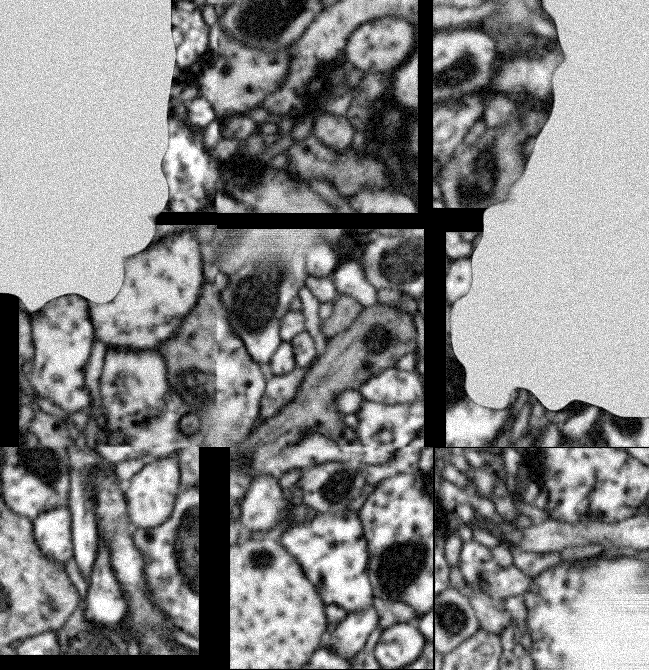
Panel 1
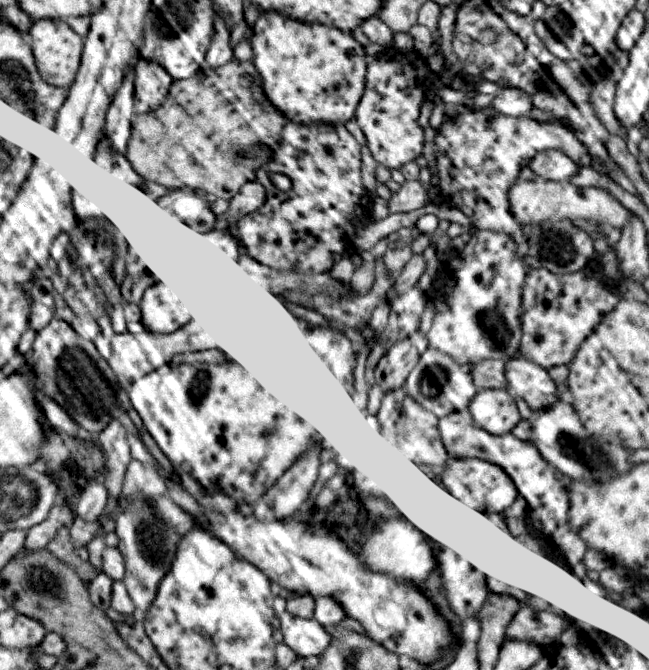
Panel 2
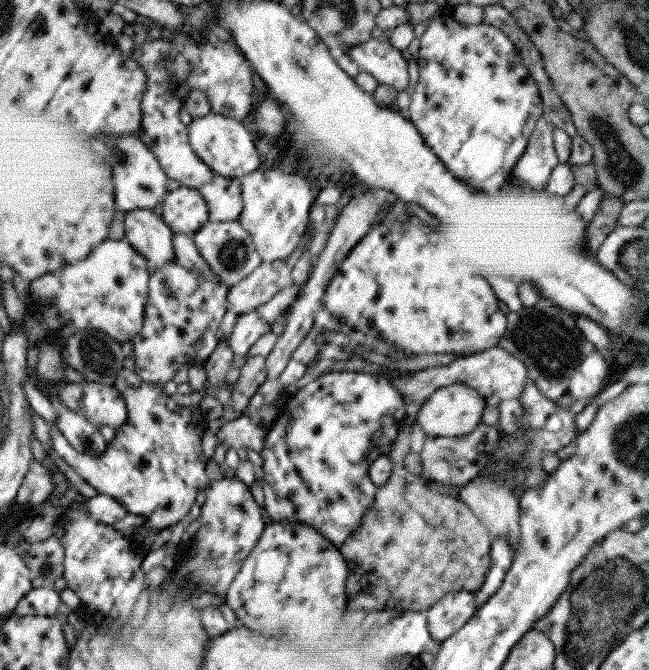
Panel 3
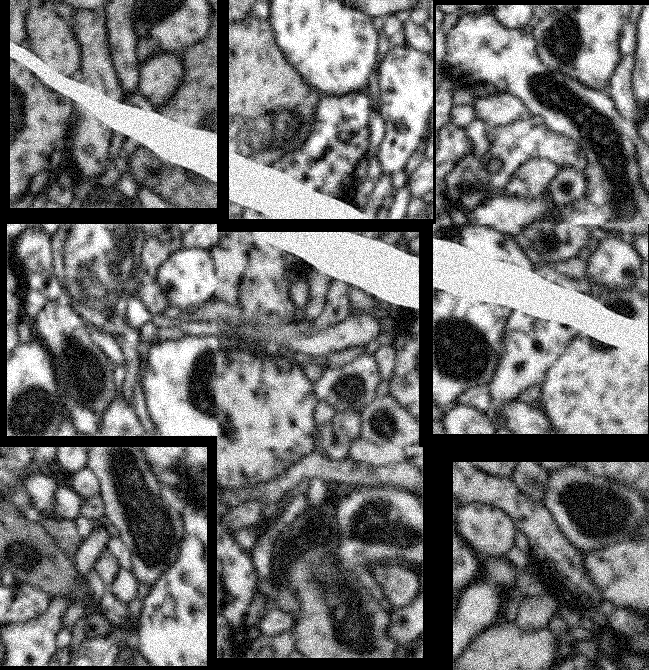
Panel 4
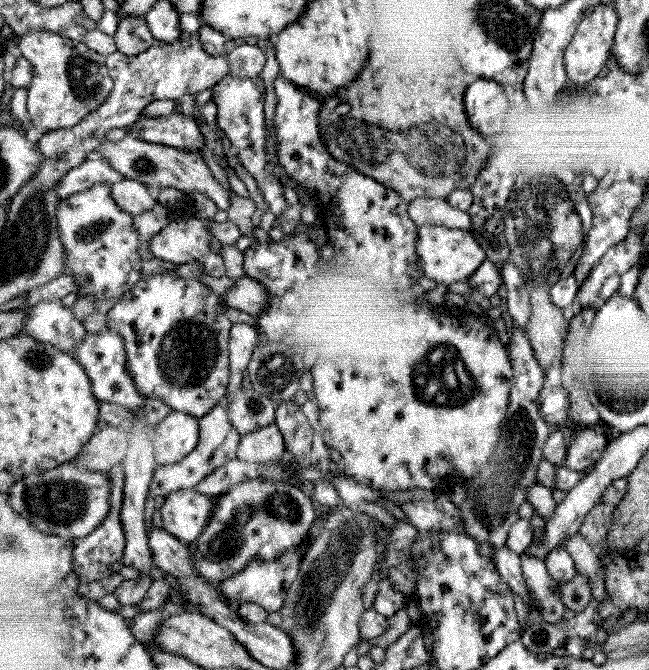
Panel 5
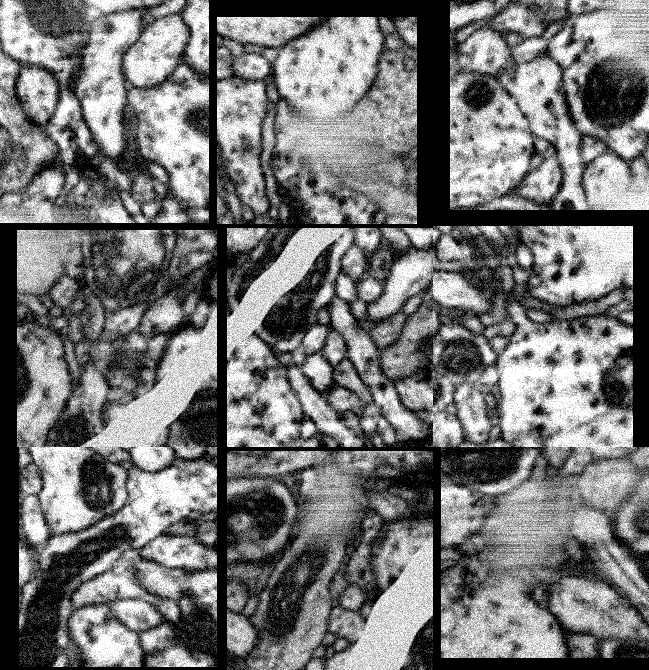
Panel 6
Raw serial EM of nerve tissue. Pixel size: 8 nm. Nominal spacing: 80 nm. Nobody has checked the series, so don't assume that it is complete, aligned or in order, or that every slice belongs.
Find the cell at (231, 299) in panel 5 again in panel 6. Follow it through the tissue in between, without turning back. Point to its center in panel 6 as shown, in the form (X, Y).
(449, 288)

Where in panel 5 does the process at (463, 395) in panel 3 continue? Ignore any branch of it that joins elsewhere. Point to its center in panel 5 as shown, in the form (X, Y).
(446, 255)

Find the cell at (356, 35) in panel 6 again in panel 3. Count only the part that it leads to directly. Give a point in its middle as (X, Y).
(292, 587)

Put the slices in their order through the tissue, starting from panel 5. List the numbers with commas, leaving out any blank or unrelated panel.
5, 6, 4, 1, 2, 3

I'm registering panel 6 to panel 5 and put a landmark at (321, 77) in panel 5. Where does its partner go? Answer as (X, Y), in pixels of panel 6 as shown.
(322, 93)

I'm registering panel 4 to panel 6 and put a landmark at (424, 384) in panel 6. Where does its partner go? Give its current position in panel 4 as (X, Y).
(21, 592)

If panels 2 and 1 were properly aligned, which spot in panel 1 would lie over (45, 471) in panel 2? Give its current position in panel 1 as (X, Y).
(366, 239)

